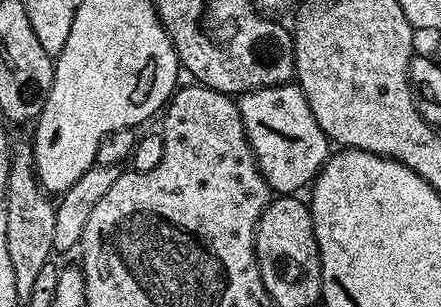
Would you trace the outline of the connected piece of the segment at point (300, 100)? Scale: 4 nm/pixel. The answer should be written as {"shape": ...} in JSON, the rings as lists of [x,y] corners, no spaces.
{"shape":[[[285,84],[251,90],[239,95],[238,105],[248,143],[269,191],[296,196],[303,186],[311,187],[330,157],[330,143],[318,120],[314,120],[314,112],[310,112],[310,104],[300,87]]]}

